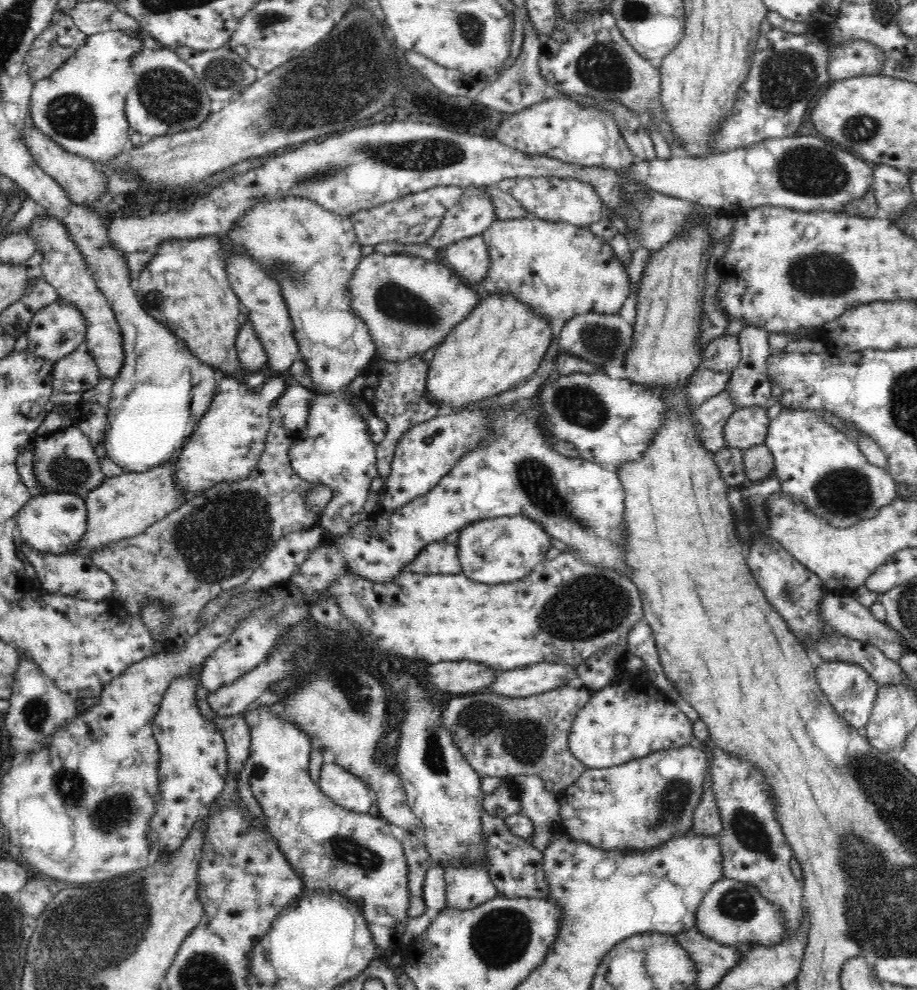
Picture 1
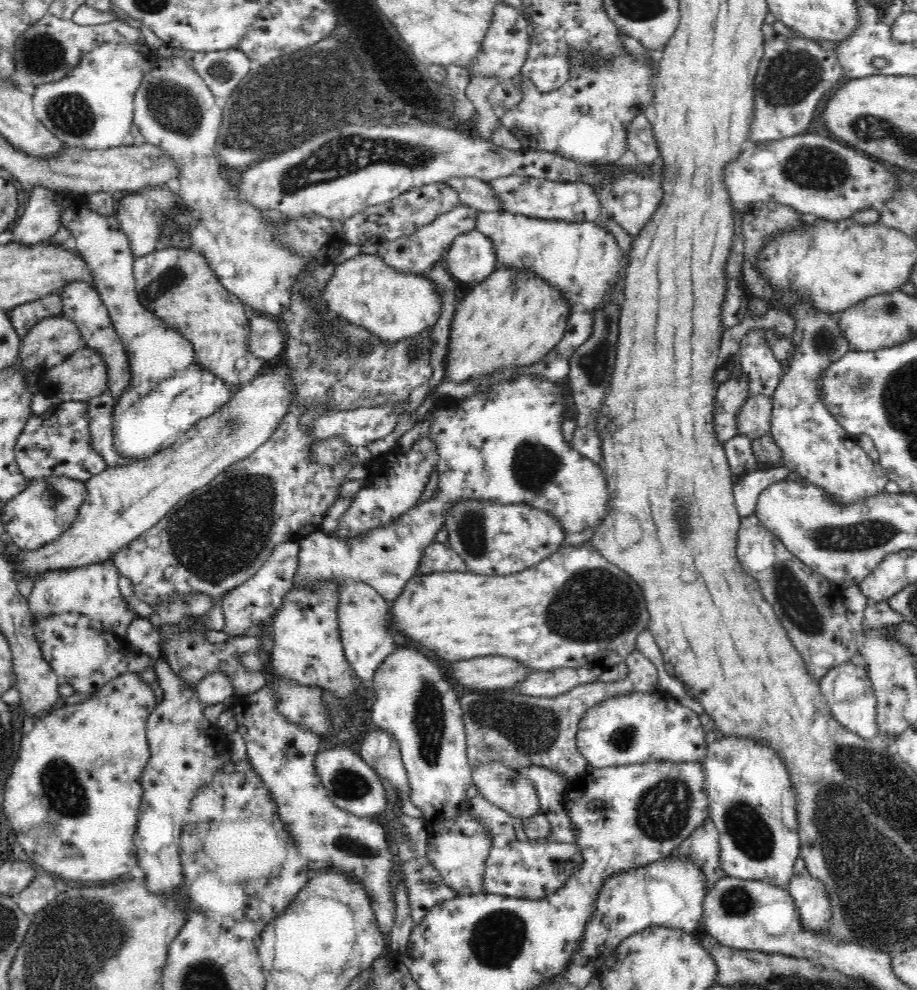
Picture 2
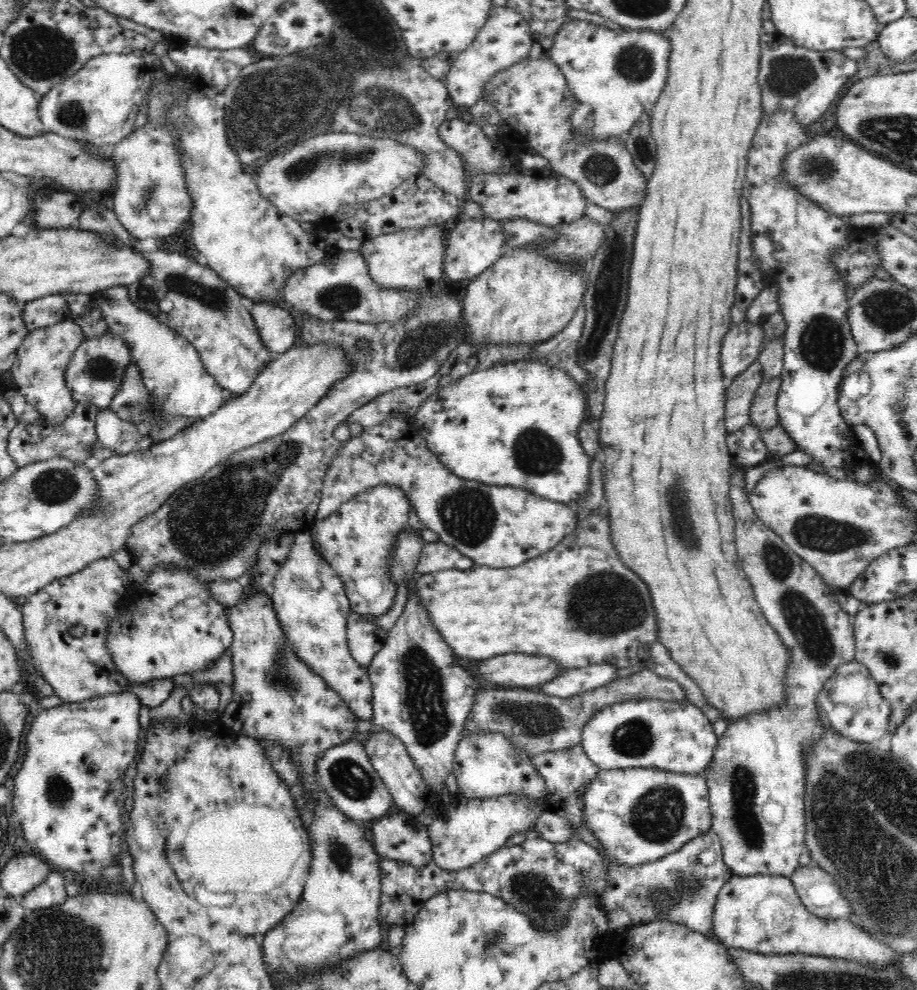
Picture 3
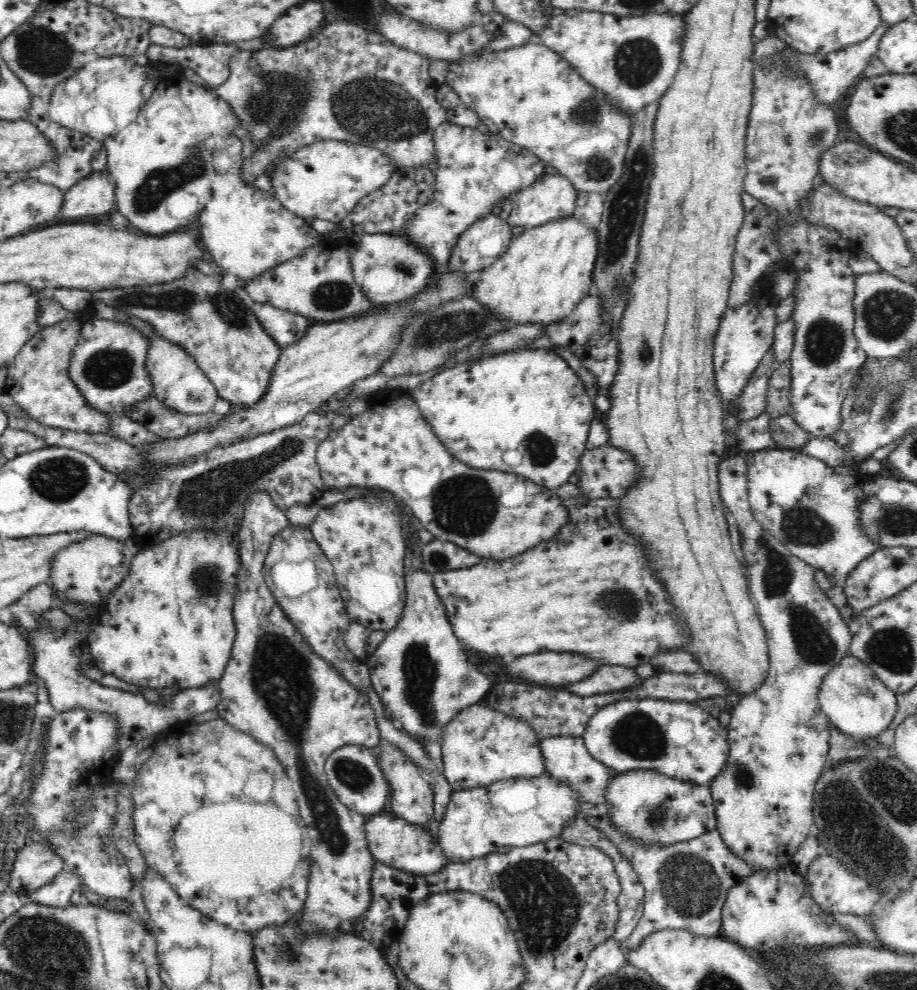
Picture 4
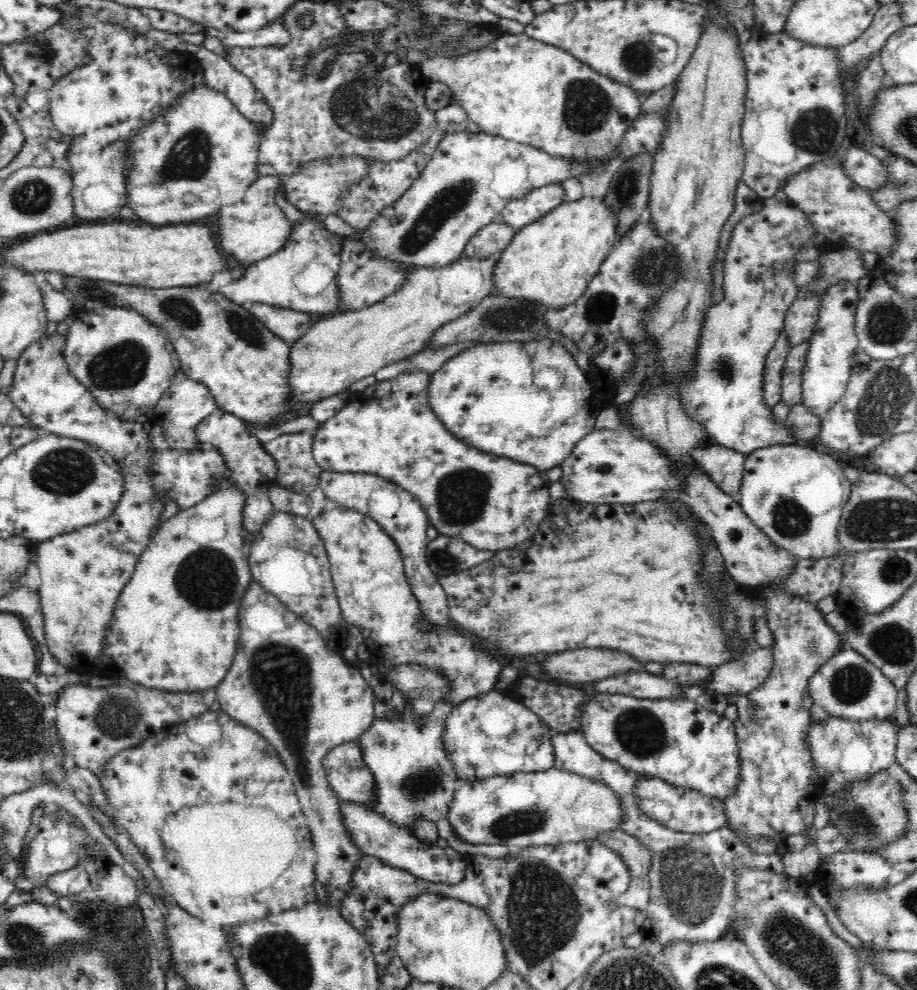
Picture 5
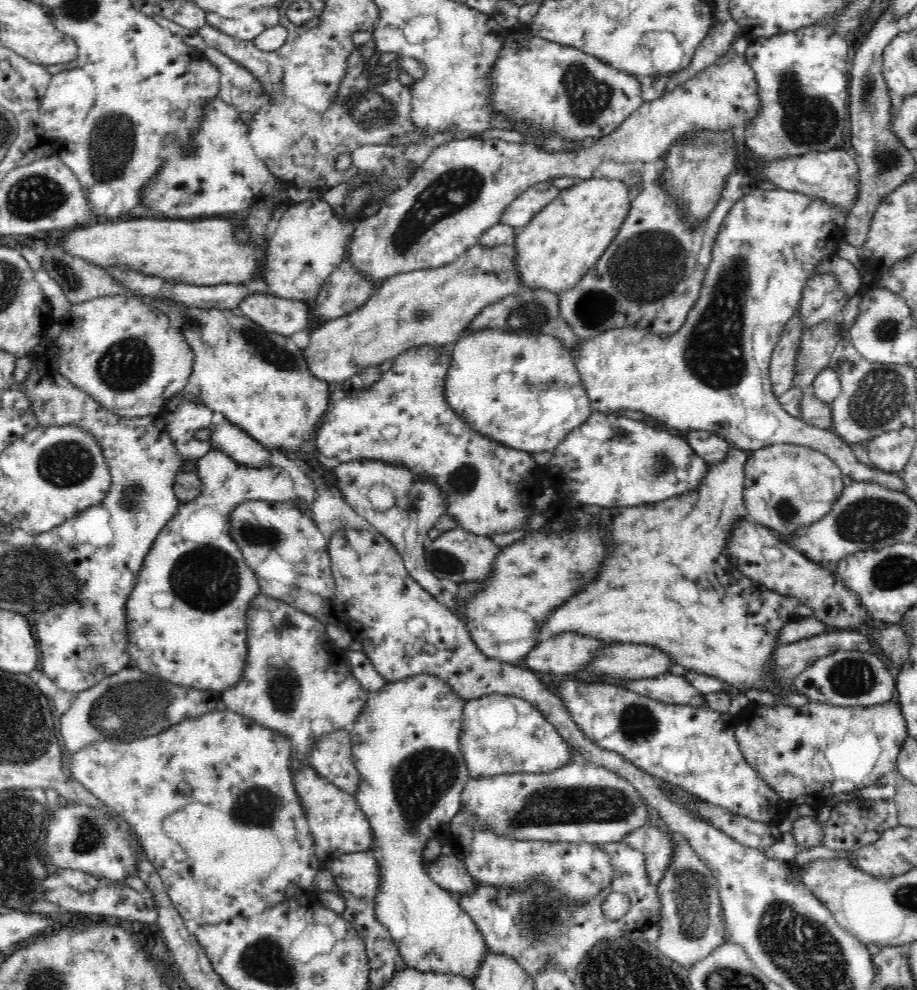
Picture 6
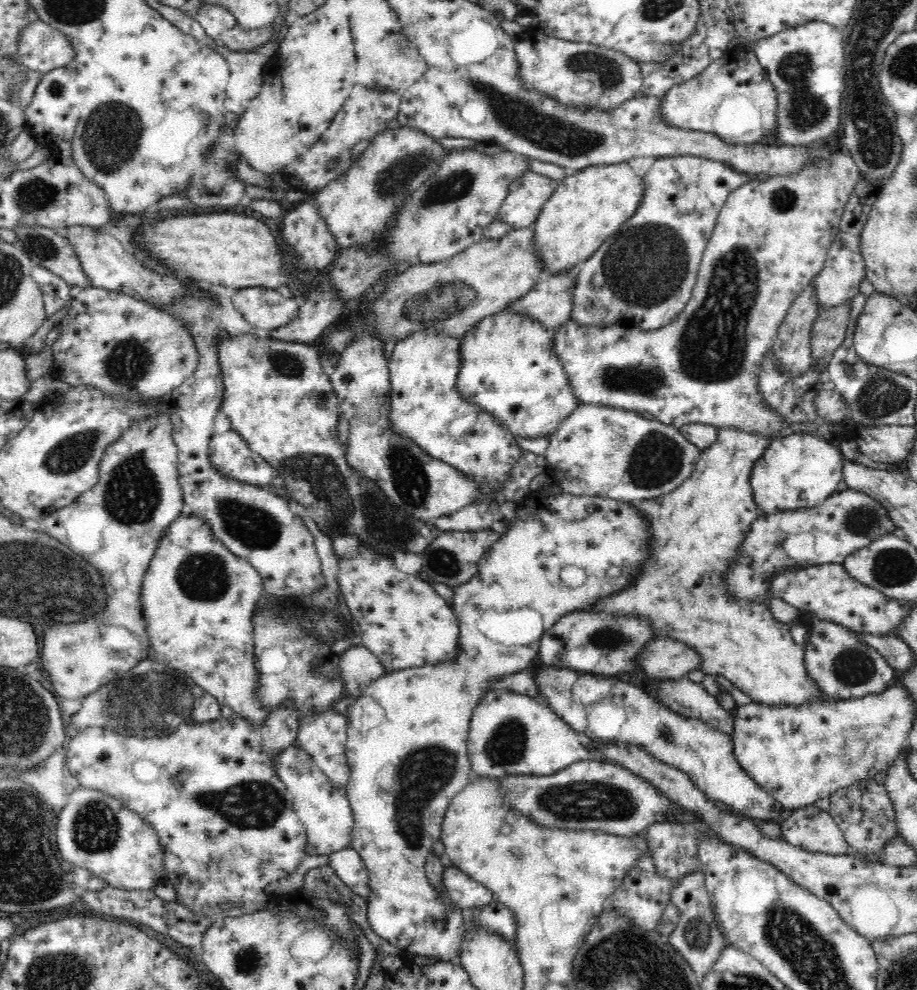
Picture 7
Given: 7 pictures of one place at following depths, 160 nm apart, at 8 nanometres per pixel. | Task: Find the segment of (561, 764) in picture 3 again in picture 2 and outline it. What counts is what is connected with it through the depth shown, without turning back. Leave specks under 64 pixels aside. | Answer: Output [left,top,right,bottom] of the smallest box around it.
[519,766,576,843]

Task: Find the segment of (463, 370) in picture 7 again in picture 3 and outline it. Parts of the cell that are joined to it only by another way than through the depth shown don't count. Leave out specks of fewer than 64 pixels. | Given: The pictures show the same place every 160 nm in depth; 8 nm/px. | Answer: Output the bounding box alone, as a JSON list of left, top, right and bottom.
[413,360,592,506]

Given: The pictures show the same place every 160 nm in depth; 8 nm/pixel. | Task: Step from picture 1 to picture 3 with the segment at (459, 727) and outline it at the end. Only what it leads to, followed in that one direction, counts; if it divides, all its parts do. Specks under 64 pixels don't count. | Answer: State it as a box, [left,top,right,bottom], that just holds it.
[463,662,687,757]

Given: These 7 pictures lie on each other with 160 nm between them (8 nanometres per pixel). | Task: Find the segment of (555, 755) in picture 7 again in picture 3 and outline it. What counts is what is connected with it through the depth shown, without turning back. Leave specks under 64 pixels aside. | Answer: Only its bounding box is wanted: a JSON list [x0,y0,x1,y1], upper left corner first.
[452,732,546,800]

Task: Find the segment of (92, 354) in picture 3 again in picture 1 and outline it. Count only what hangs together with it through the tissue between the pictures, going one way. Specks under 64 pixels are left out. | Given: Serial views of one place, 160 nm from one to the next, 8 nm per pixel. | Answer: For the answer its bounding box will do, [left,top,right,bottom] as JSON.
[53,343,100,394]

